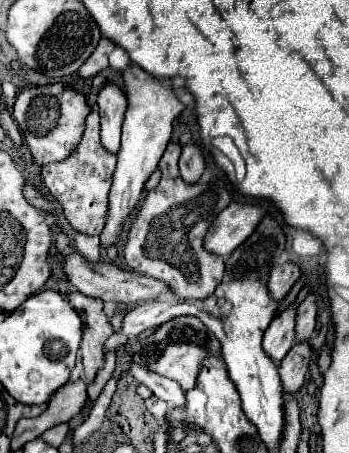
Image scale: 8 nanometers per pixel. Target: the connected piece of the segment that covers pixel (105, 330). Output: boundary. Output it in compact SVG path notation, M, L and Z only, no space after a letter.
M71 292L69 302L83 320L81 350L85 364L85 382L93 384L97 372L105 366L105 340L113 334L113 326L103 312L101 300L89 298L81 292Z

